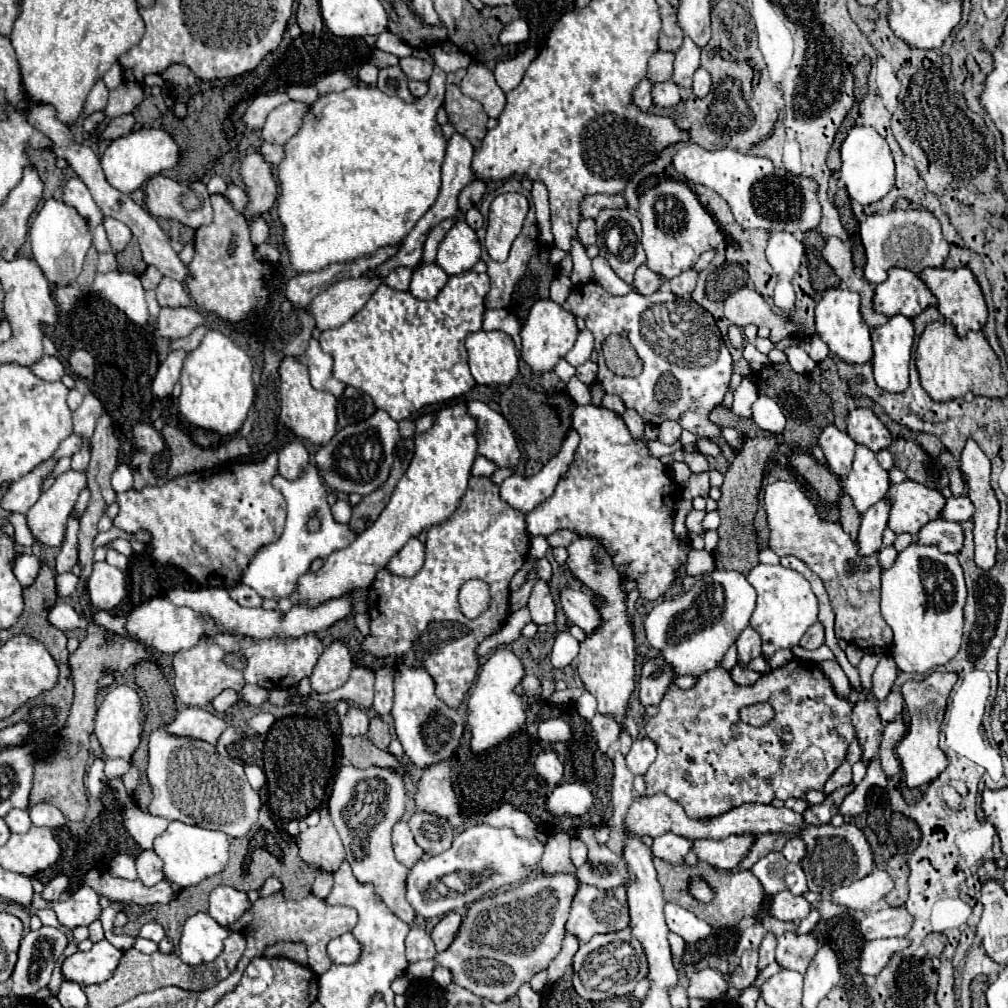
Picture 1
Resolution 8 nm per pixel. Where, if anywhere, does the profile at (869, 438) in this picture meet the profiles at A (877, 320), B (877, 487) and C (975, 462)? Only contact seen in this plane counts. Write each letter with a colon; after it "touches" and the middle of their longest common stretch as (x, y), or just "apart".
A: apart
B: touches (867, 448)
C: apart

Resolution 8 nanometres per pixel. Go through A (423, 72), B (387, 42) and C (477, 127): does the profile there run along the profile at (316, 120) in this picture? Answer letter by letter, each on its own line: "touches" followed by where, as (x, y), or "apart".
A: touches (431, 74)
B: apart
C: touches (444, 89)

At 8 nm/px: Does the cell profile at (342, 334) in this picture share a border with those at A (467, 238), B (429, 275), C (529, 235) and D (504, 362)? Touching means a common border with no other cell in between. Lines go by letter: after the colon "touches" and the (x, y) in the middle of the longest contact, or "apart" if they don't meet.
A: touches (460, 273)
B: touches (429, 298)
C: touches (488, 288)
D: touches (466, 356)

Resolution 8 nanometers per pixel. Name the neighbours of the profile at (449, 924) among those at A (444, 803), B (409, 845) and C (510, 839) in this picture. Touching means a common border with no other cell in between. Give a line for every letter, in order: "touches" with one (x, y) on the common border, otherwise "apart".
A: apart
B: apart
C: touches (449, 912)

